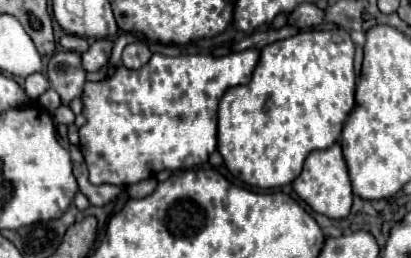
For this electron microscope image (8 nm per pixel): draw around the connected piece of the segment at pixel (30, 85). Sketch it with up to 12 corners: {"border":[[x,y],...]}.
{"border":[[43,74],[25,78],[25,94],[37,100],[49,90],[49,80]]}

